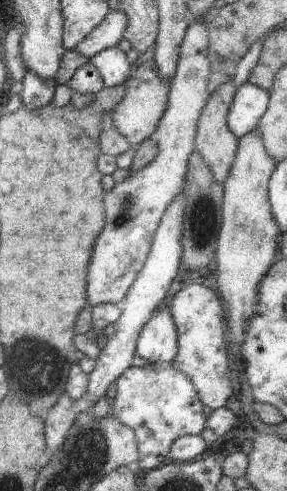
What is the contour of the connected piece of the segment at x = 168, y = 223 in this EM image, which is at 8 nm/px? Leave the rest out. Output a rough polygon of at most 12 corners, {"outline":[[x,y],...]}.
{"outline":[[185,192],[161,218],[147,260],[89,388],[91,411],[132,367],[139,334],[167,299],[182,260]]}

